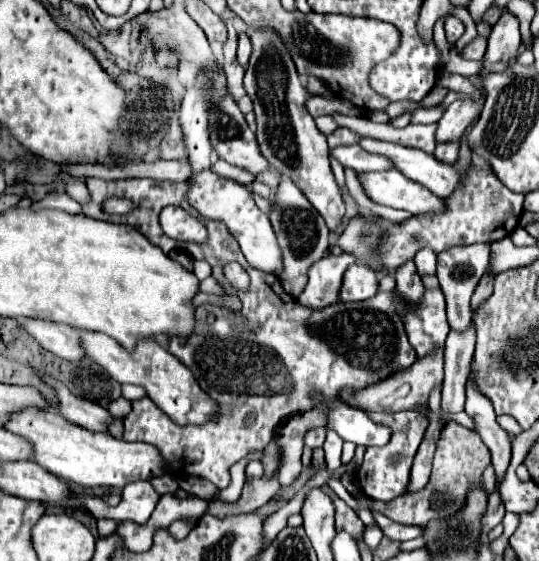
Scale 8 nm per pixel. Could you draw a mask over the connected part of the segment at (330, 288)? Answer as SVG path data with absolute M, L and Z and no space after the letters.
M327 254L321 260L313 262L309 268L307 288L297 300L311 308L323 308L329 306L331 302L337 302L343 272L353 262L355 258L351 258L351 254L339 254L339 256Z

